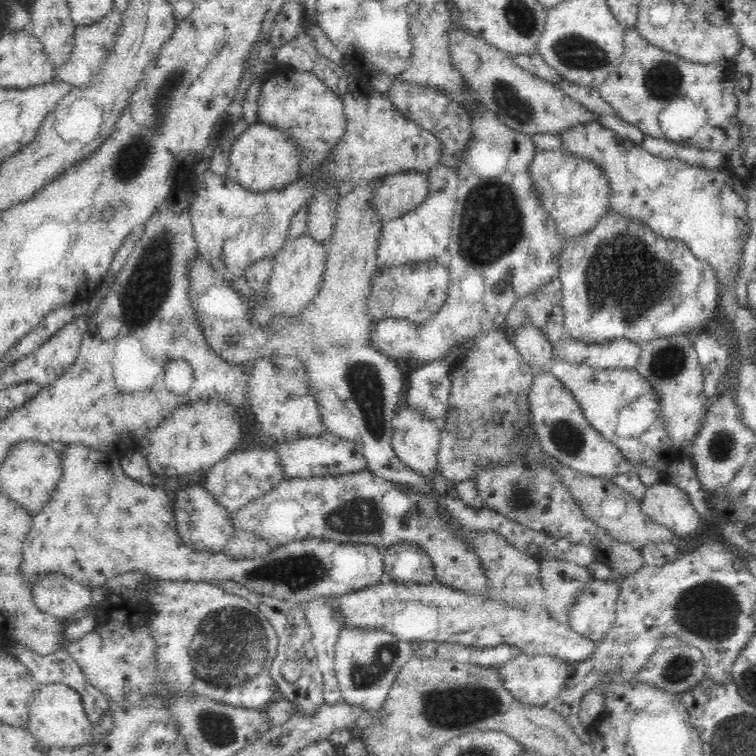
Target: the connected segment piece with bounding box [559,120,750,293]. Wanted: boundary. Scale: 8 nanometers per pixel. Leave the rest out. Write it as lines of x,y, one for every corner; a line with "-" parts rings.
593,120
588,124
576,124
559,133
562,149
594,161
610,181
609,211
626,219
648,225
658,236
682,241
690,247
692,254
705,260
714,269
718,281
718,292
722,292
734,279
738,278
740,262
747,238
750,234
747,202
730,186
731,176
724,170
695,167
675,158
665,159
651,155
641,145
630,143
613,130

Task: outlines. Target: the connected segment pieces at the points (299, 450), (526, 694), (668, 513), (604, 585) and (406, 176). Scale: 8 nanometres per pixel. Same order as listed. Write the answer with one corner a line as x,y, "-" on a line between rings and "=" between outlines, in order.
334,433
291,440
290,442
276,442
274,449
280,457
283,473
287,478
336,476
366,469
366,460
363,459
363,454
358,452
355,443
=
523,652
517,658
497,669
504,688
520,703
528,706
548,706
550,702
558,698
564,682
570,676
569,663
558,659
558,656
535,655
530,657
524,655
=
664,480
647,487
644,498
641,500
641,509
652,520
667,526
676,535
676,540
690,538
690,534
694,538
696,532
704,532
704,528
698,528
700,524
704,524
701,514
692,506
686,491
674,483
=
616,576
590,579
582,592
567,600
567,624
594,642
600,642
617,617
619,581
=
396,172
383,176
380,188
374,190
372,207
382,224
415,210
430,192
427,173

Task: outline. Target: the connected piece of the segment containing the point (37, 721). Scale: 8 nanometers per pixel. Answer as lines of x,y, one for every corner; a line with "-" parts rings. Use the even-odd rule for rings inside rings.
59,683
44,685
39,688
28,711
27,732
46,748
78,748
98,739
101,728
90,723
82,697
74,689

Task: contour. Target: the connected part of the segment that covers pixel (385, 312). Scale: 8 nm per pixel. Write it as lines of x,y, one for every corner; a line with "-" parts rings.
446,258
402,266
377,268
372,274
370,292
366,298
366,309
372,320
392,318
397,323
424,324
438,314
449,294
450,271

